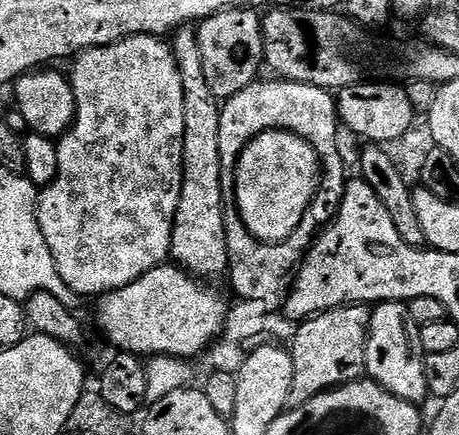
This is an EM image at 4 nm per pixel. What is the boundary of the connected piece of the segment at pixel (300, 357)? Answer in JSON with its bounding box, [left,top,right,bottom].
[289,306,371,405]

